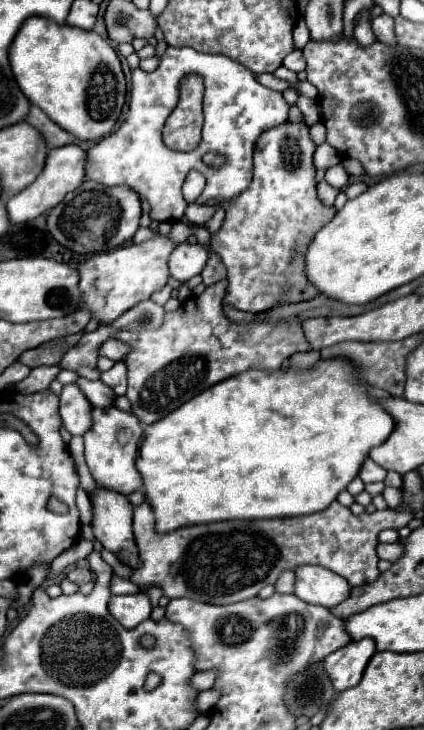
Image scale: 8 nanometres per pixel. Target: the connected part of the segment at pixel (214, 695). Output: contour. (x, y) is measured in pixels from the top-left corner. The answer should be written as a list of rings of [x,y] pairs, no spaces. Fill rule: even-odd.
[[[210,688],[210,690],[206,690],[206,692],[200,692],[200,694],[198,694],[196,708],[198,708],[198,712],[206,714],[208,710],[212,710],[212,708],[216,706],[216,702],[218,702],[218,700],[220,700],[220,692],[218,692],[218,690],[214,690],[214,688]]]

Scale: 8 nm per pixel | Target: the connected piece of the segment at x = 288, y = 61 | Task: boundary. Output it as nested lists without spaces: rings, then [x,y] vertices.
[[[294,50],[294,52],[290,52],[290,54],[284,58],[284,66],[286,66],[288,70],[292,70],[292,72],[302,72],[302,70],[306,68],[306,60],[304,60],[304,56],[302,56],[300,50]]]

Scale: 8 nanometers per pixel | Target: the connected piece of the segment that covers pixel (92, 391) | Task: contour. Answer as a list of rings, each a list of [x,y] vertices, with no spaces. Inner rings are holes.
[[[80,378],[78,380],[78,386],[82,388],[82,392],[86,394],[86,398],[90,400],[90,404],[94,408],[110,408],[114,404],[114,398],[116,394],[112,392],[112,388],[108,388],[106,384],[102,384],[100,380],[96,382],[90,382],[86,378]]]

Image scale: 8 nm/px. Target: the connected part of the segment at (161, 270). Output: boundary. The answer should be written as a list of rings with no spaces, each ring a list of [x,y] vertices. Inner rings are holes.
[[[156,234],[154,238],[142,242],[142,244],[124,244],[112,252],[94,254],[90,260],[86,260],[80,270],[80,288],[86,296],[84,308],[92,312],[94,318],[102,322],[112,322],[118,318],[126,308],[132,308],[134,304],[150,298],[154,292],[162,290],[168,284],[170,272],[168,272],[168,258],[178,246],[176,240],[170,236]]]

